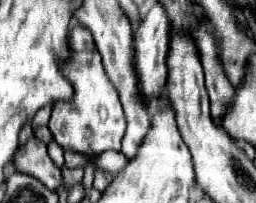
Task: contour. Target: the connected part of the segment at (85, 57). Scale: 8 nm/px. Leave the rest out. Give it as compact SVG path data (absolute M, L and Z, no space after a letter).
M77 23L71 25L69 47L73 55L69 57L69 63L61 67L61 71L65 71L65 77L71 79L75 93L73 93L73 99L55 103L52 107L47 127L53 135L53 141L63 151L81 153L85 157L99 157L105 151L119 151L127 123L125 123L117 89L113 87L113 83L109 83L109 77L105 75L101 55L95 47L91 33Z

